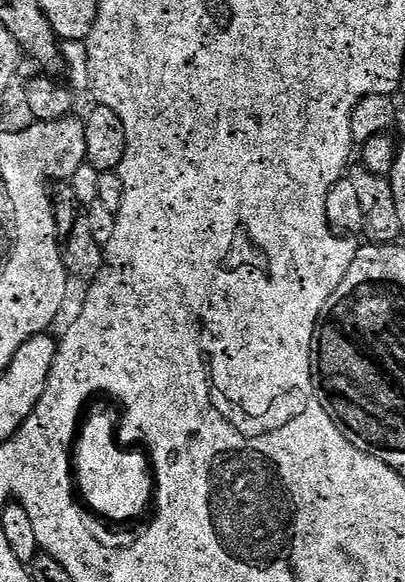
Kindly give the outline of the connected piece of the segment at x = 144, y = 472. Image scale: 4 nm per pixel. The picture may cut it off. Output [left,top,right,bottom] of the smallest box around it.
[74,412,154,520]

